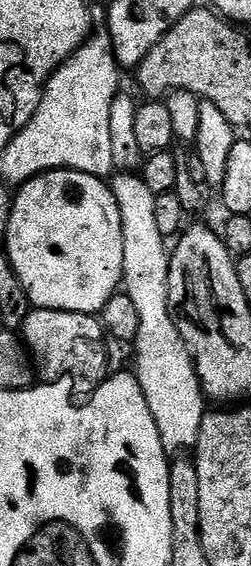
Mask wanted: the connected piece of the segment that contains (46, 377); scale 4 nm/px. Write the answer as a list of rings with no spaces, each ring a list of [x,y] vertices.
[[[35,308],[25,320],[21,338],[38,377],[44,383],[62,382],[68,377],[66,374],[79,374],[81,381],[88,382],[88,387],[94,388],[108,377],[108,339],[102,321],[94,314]]]

